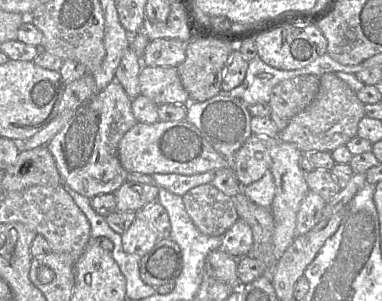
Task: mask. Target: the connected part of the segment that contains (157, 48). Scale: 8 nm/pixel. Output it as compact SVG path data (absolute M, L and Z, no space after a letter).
M155 39L146 46L143 66L177 67L186 58L186 43L176 39Z

